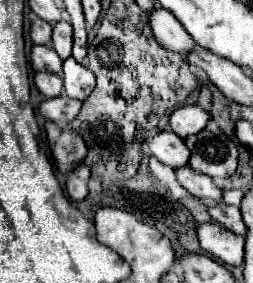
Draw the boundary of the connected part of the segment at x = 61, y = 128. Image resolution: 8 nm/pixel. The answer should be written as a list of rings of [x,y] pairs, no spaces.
[[[46,121],[44,129],[46,129],[48,145],[50,145],[58,171],[68,175],[84,161],[84,155],[88,153],[88,147],[86,147],[82,135],[72,131],[68,125],[52,123],[52,121]]]

